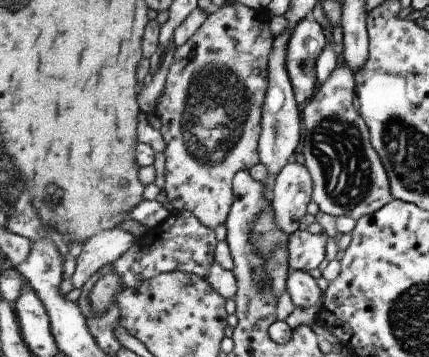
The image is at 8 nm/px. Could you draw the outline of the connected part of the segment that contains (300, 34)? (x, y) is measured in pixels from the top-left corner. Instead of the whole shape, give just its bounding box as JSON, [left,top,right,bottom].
[288,17,328,105]

